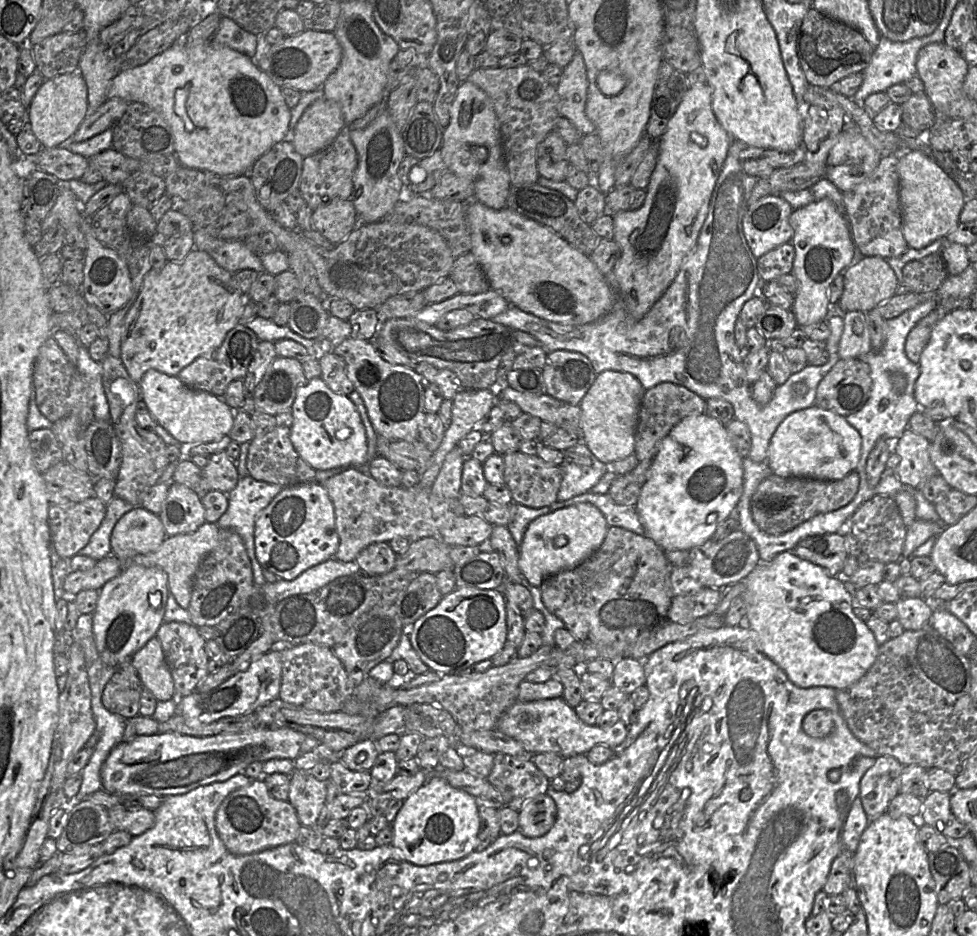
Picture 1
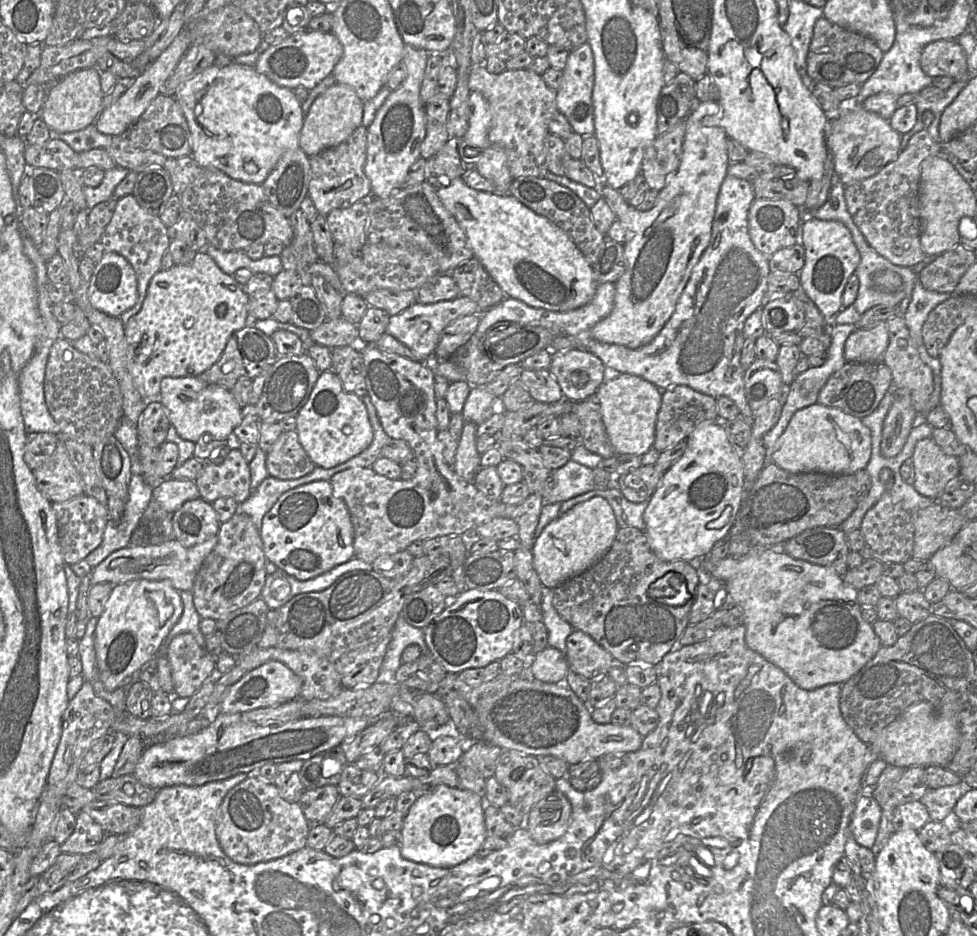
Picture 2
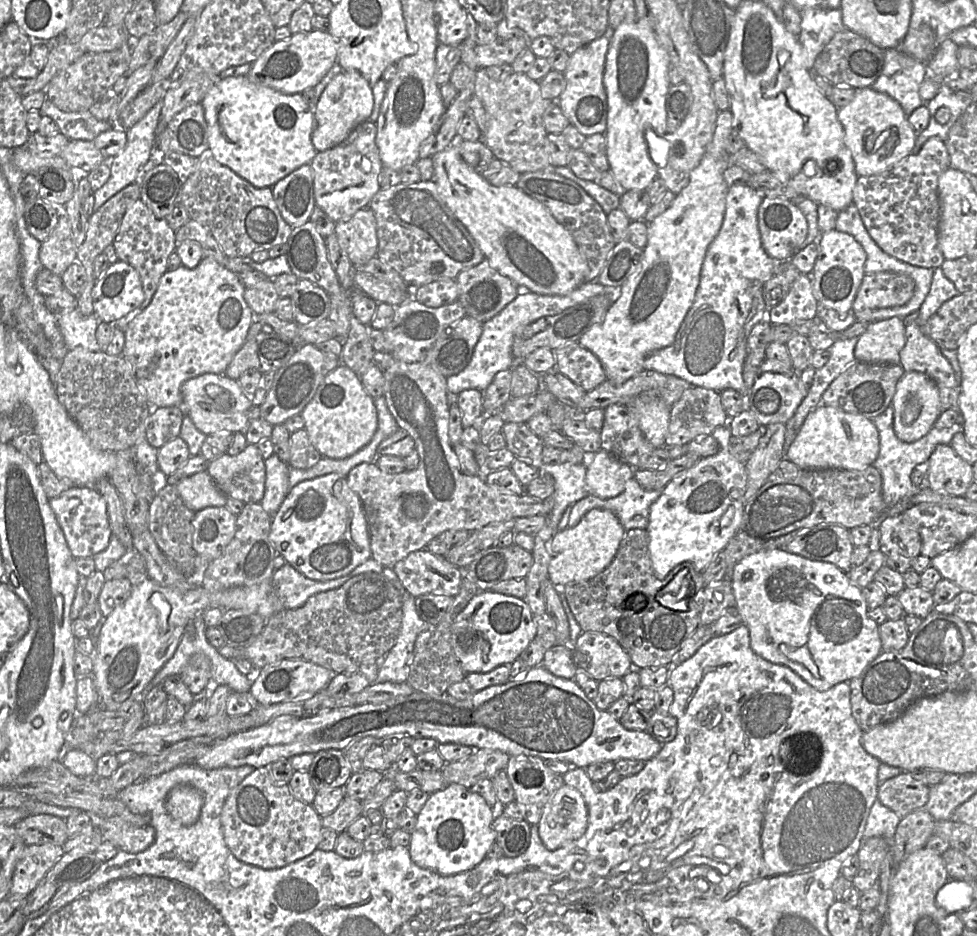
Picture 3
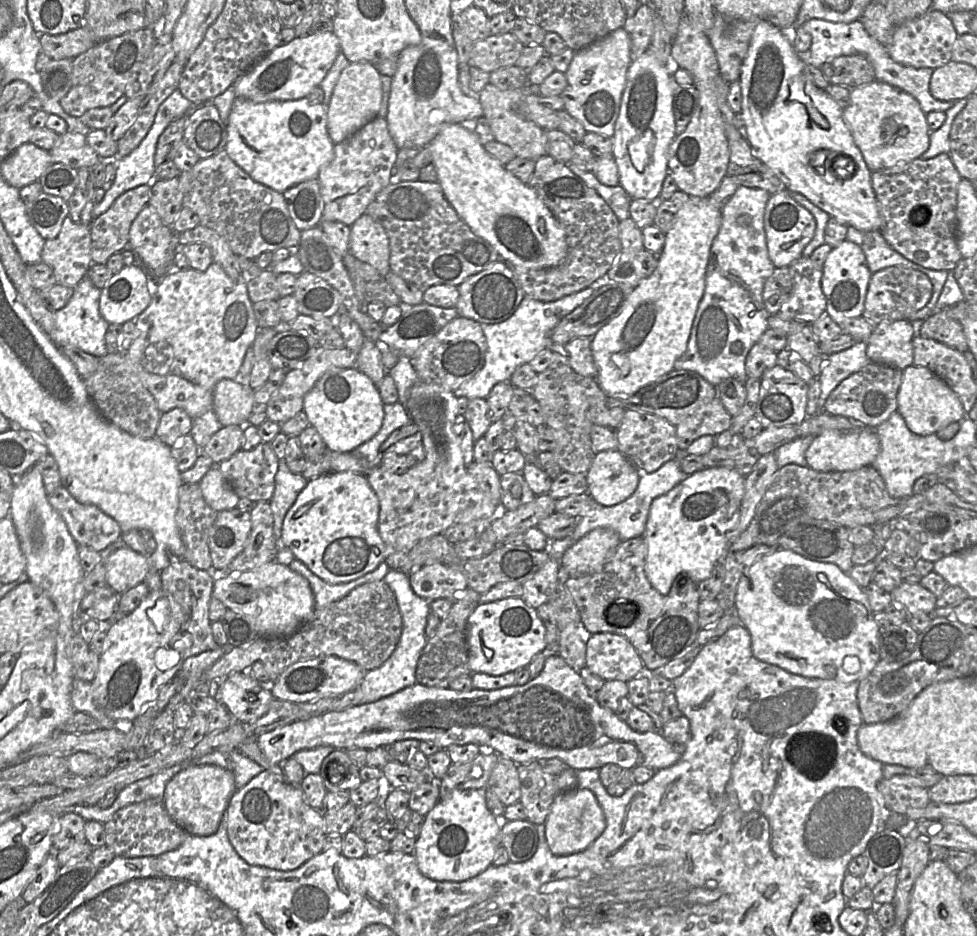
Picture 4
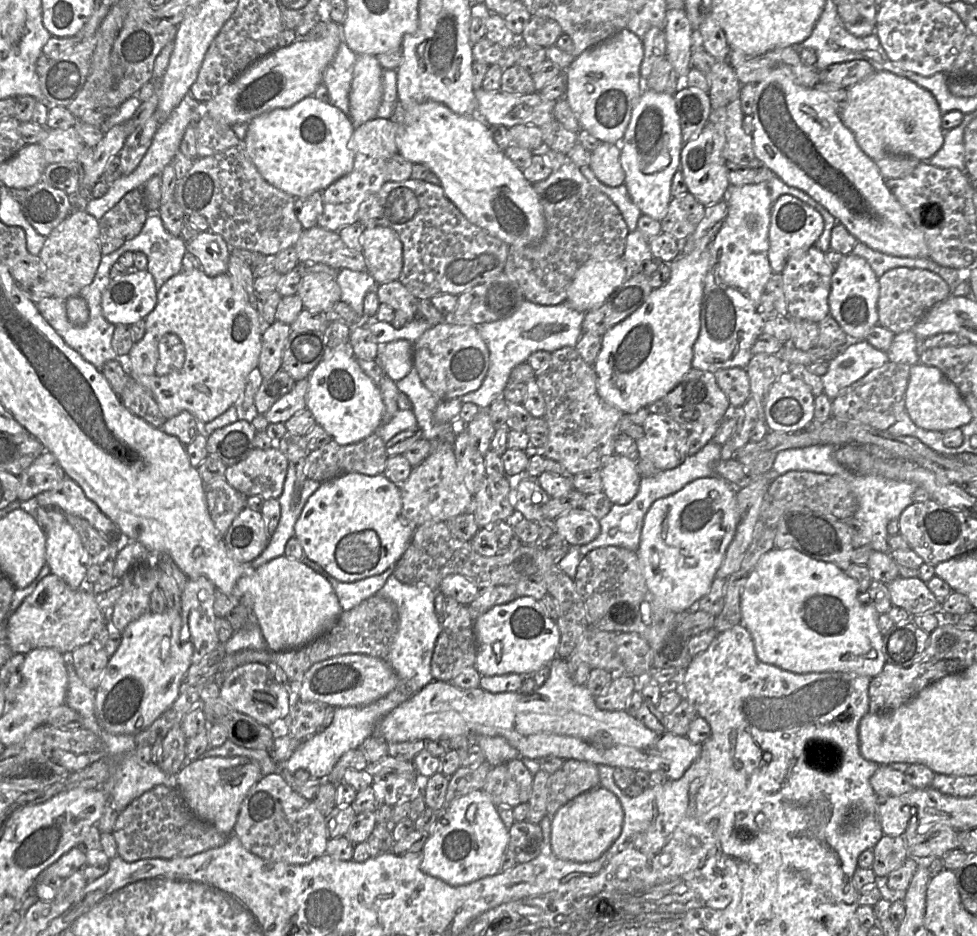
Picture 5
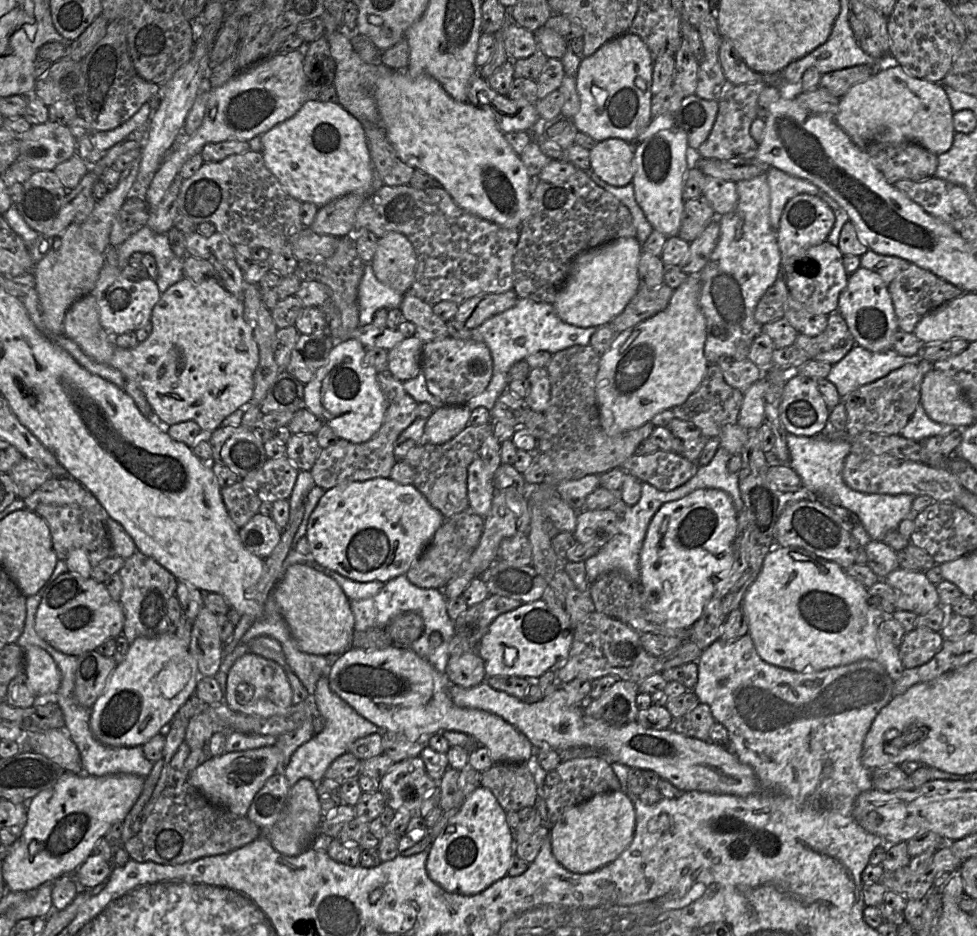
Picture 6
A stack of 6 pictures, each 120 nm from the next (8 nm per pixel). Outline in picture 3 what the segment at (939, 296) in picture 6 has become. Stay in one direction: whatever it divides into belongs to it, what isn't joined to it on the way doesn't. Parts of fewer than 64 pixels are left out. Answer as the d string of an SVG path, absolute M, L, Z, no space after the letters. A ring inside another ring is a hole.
M879 271L865 274L852 304L853 312L906 304L914 295L914 280L902 273Z

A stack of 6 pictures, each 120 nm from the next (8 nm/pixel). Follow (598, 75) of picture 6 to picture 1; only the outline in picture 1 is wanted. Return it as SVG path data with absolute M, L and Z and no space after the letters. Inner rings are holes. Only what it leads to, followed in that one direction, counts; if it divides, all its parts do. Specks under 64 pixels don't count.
M576 52L570 63L563 68L562 78L556 86L559 97L559 112L567 118L584 136L596 132L593 122L587 117L588 78L581 53Z

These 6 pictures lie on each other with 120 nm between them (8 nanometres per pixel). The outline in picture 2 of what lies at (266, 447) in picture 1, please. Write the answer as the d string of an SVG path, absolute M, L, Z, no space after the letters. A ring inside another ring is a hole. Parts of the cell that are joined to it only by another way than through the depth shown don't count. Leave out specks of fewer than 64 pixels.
M296 430L283 431L266 452L269 476L293 480L310 474L316 465L299 442Z

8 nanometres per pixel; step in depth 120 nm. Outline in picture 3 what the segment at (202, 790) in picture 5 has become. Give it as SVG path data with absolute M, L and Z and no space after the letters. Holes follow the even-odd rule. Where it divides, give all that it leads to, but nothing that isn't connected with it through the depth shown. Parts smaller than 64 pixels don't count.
M185 784L172 788L166 798L166 809L170 816L185 826L191 826L198 821L203 804L203 794Z

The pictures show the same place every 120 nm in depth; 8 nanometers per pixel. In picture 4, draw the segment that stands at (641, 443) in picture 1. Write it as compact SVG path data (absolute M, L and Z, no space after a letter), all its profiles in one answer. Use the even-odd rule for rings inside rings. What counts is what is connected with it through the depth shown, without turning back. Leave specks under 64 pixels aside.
M719 397L697 409L692 415L676 425L678 447L685 451L696 439L729 430L732 416L725 409Z

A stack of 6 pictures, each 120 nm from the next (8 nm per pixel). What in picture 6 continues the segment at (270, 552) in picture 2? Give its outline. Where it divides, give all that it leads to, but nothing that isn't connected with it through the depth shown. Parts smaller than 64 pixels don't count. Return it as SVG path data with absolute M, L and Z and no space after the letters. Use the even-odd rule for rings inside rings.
M373 478L326 490L309 518L305 537L313 563L357 582L386 583L406 574L444 520L412 484Z

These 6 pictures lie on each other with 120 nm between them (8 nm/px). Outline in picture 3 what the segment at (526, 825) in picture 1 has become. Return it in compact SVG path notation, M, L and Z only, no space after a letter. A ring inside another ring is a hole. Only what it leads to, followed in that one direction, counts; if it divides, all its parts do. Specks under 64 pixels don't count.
M563 785L551 797L537 824L548 850L557 850L579 839L588 826L588 807L582 794Z

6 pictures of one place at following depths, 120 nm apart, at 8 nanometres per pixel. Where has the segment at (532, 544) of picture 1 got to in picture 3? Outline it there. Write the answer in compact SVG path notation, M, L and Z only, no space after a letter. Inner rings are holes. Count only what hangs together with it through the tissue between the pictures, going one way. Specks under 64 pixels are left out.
M594 508L577 525L557 531L547 542L550 554L548 579L557 588L588 580L603 571L615 557L625 529L607 509Z

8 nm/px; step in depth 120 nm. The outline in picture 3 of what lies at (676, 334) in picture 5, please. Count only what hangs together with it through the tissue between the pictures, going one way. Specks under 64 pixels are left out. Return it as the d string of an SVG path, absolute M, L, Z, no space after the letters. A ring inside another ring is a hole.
M719 111L712 141L707 147L699 165L690 173L689 184L676 195L670 207L648 224L647 244L636 272L619 288L617 299L607 310L603 320L594 324L578 340L578 343L592 352L601 362L609 381L622 384L644 370L647 356L670 346L691 308L697 288L705 255L723 223L725 199L728 187L723 172L728 167L729 153L726 141L732 132L731 111Z

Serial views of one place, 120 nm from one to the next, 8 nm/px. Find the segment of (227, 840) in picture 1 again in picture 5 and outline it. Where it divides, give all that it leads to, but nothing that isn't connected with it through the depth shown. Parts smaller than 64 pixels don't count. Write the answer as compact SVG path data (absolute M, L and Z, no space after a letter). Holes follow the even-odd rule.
M280 771L262 776L249 790L240 807L232 834L253 854L289 865L305 865L326 854L330 839L325 816L312 800L293 790Z

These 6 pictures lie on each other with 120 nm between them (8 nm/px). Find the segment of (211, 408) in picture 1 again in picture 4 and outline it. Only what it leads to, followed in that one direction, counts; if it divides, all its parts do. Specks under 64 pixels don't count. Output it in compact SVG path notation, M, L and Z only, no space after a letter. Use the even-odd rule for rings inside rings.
M222 379L213 391L213 408L223 427L244 426L249 422L254 402L254 390L238 379Z

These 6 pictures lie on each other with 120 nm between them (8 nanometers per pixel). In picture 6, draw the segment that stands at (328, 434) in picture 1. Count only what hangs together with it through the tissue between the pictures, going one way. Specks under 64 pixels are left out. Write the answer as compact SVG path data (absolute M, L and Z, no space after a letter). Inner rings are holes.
M358 340L335 341L325 364L304 387L306 408L339 438L352 443L366 442L377 433L389 404L378 383L378 372L367 363L365 354L366 348Z

